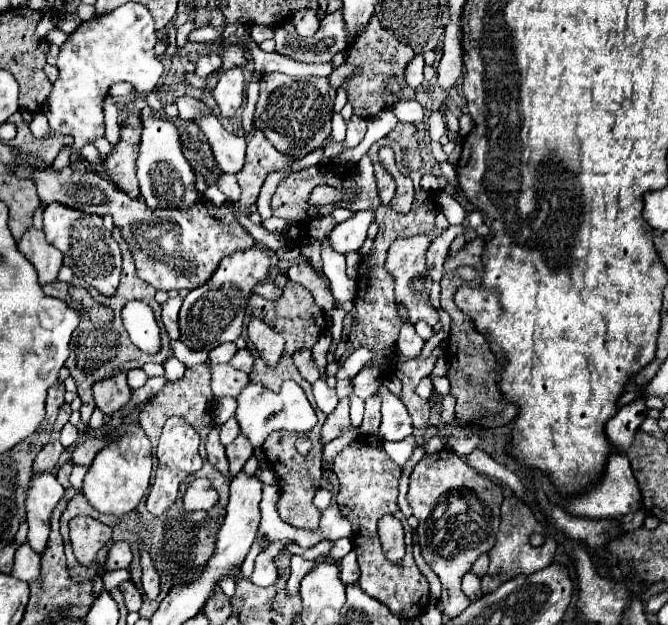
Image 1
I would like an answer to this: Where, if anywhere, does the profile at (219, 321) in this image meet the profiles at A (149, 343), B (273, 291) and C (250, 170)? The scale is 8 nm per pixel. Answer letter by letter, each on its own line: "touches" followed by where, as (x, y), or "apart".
A: apart
B: touches (258, 284)
C: touches (218, 266)

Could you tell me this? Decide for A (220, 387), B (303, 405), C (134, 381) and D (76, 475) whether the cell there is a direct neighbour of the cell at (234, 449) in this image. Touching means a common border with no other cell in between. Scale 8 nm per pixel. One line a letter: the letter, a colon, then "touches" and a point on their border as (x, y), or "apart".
A: apart
B: touches (248, 440)
C: apart
D: apart

